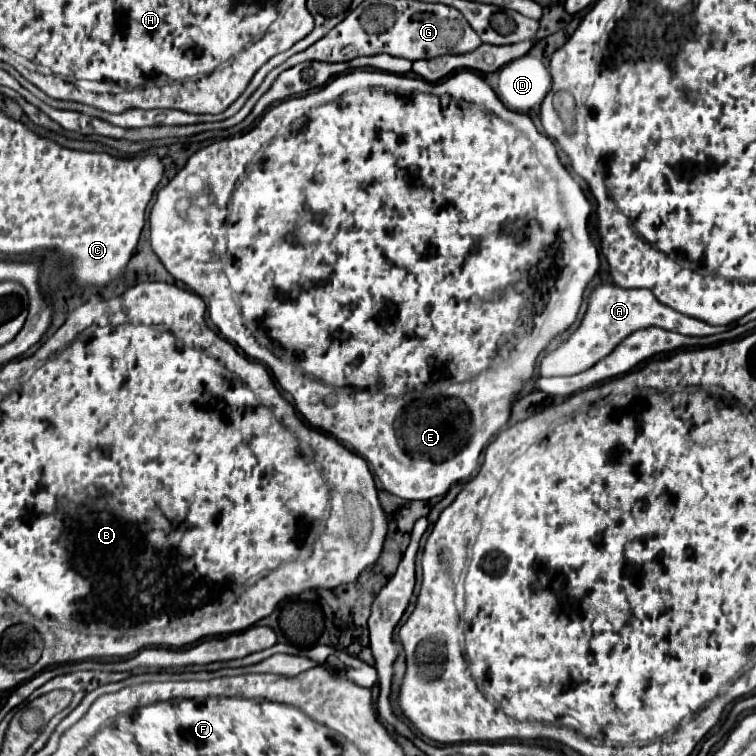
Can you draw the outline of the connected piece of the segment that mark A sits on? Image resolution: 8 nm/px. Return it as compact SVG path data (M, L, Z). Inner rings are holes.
M600 284L596 286L590 296L588 296L588 310L580 322L580 326L560 340L556 348L546 350L538 364L538 376L570 376L588 370L594 366L600 358L608 356L610 350L624 340L630 332L646 326L658 326L664 330L672 330L678 334L686 336L710 336L716 332L724 332L728 328L733 328L736 324L730 326L710 326L706 322L698 322L696 318L686 318L684 314L678 314L676 310L670 310L668 306L662 306L650 290L626 290L618 288L614 284Z

